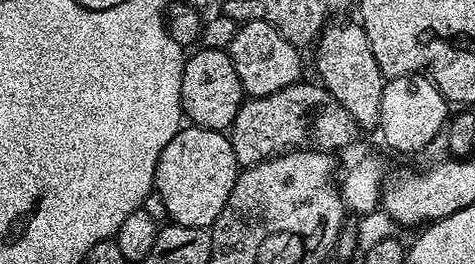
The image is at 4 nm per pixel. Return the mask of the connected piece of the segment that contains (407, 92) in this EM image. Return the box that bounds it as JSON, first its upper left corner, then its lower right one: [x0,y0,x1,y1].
[378,73,449,153]

